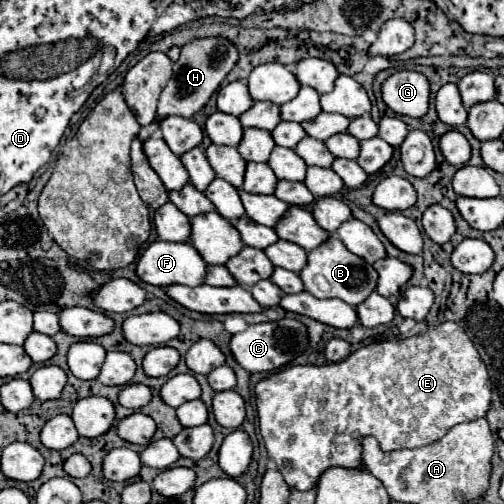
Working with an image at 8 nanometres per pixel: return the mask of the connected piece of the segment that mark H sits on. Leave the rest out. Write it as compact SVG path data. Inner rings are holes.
M219 36L195 38L195 40L187 42L181 48L179 60L173 62L173 76L161 92L157 116L165 118L171 114L177 114L183 118L191 118L195 112L199 112L207 104L211 94L219 88L219 84L225 80L225 76L237 64L237 58L239 58L237 46L225 38L219 38Z

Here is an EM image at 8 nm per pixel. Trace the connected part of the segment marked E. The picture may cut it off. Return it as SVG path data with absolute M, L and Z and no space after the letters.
M443 322L405 340L373 342L341 362L323 366L289 366L273 372L255 386L261 436L285 482L295 490L309 490L329 468L365 468L361 440L375 436L383 452L417 448L443 438L455 424L483 418L491 408L491 382L475 346L455 322Z

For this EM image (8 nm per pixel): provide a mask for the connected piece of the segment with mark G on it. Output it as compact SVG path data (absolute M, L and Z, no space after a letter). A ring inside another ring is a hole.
M401 70L381 84L383 102L397 114L421 118L429 108L429 82L423 74Z

